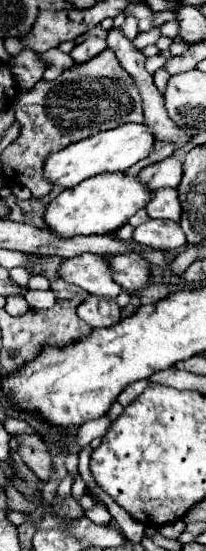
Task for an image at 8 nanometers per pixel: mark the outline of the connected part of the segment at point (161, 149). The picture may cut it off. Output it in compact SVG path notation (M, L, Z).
M158 141L158 143L156 143L156 147L154 147L154 153L152 153L150 157L146 157L146 159L138 161L134 167L130 167L130 169L128 169L128 173L130 173L130 175L138 175L138 171L140 171L140 169L144 169L144 167L146 167L146 165L150 165L150 163L158 163L158 161L162 161L162 159L170 157L174 151L176 151L176 147L174 147L174 145L164 143L164 141Z

